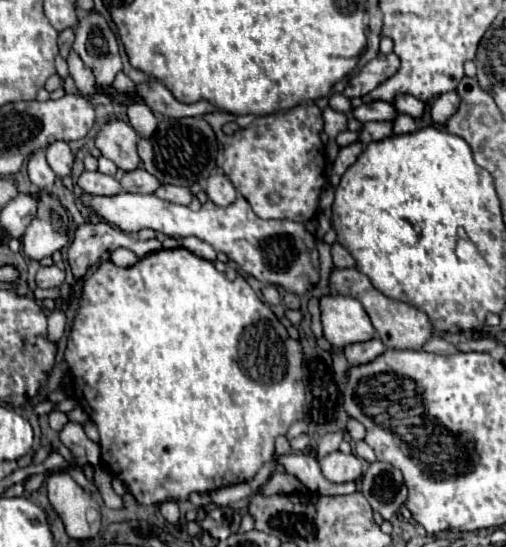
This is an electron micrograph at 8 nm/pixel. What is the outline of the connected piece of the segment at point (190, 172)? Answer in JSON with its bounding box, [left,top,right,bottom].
[137,117,219,187]

